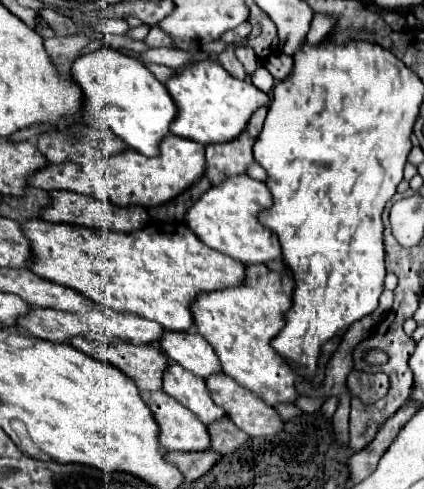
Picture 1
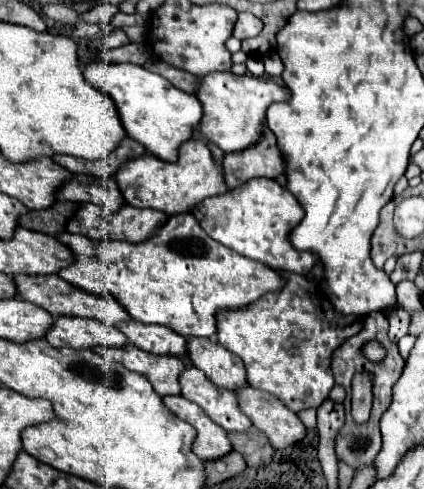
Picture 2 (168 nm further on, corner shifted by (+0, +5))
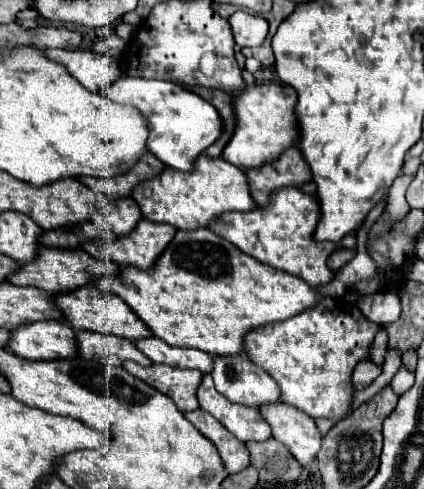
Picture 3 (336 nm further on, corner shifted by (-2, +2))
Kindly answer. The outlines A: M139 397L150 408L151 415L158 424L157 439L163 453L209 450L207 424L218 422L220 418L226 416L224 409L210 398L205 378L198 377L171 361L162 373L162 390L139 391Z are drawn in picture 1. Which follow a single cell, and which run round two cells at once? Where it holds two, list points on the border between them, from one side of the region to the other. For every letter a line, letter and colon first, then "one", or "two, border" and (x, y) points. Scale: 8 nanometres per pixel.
A: two, border (161, 390), (186, 406), (201, 422), (206, 424)

